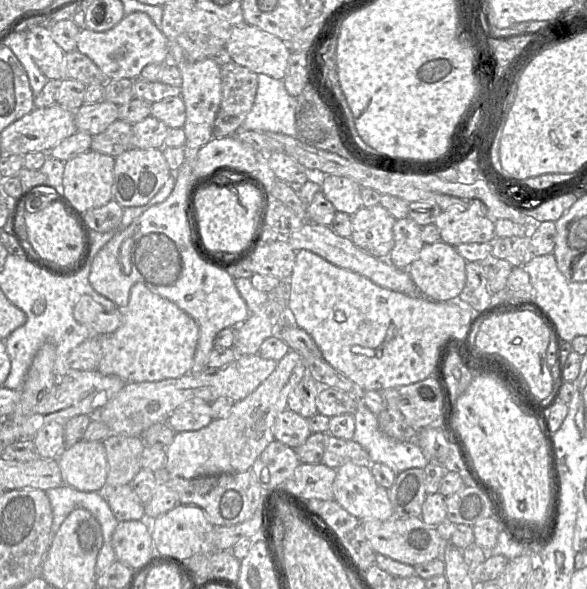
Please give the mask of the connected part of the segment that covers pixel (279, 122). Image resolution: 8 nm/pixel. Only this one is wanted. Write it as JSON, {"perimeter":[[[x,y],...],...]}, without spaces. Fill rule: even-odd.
{"perimeter":[[[257,76],[257,92],[241,129],[296,136],[297,99],[290,95],[282,79]]]}

